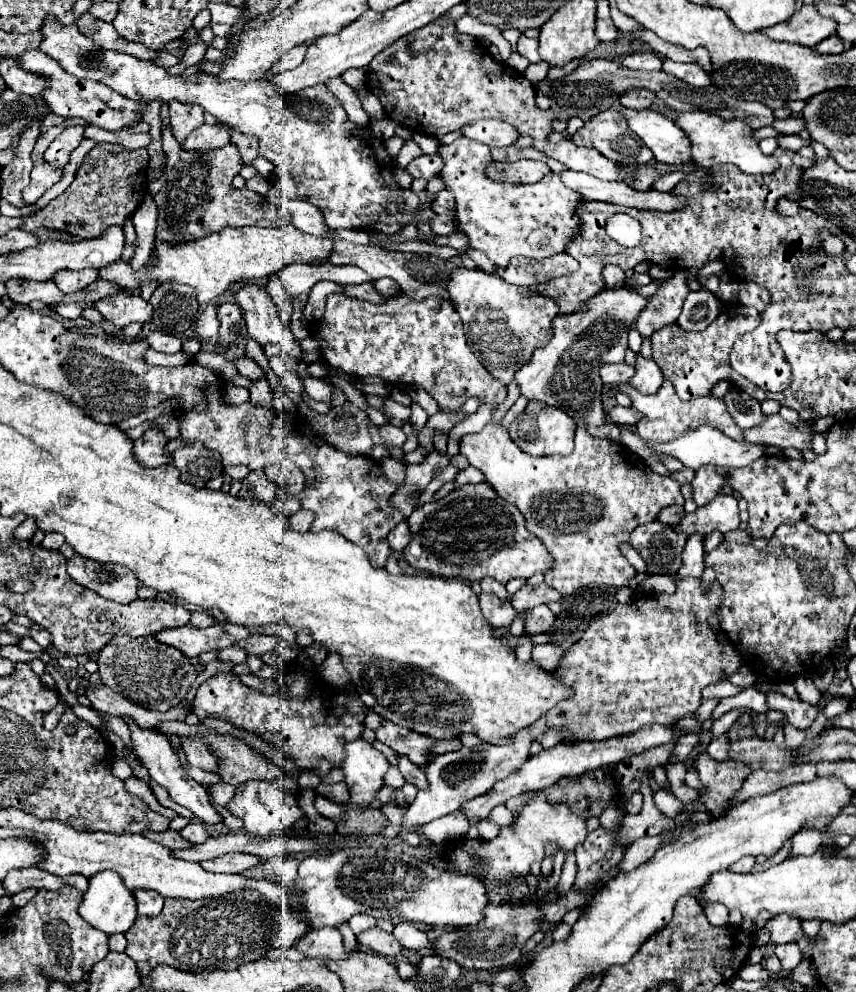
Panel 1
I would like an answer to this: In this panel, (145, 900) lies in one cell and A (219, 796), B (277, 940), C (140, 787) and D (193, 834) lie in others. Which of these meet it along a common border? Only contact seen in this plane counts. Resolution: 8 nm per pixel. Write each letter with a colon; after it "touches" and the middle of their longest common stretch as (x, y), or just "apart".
A: apart
B: touches (153, 916)
C: apart
D: apart

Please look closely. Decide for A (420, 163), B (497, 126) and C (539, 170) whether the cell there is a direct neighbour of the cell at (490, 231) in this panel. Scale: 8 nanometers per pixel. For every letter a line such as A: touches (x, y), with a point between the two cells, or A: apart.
A: touches (444, 163)
B: touches (477, 141)
C: touches (512, 182)

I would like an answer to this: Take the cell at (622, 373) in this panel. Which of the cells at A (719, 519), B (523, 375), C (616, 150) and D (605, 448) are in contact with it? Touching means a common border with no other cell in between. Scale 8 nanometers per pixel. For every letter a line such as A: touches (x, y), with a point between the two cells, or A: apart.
A: apart
B: touches (606, 363)
C: apart
D: apart

